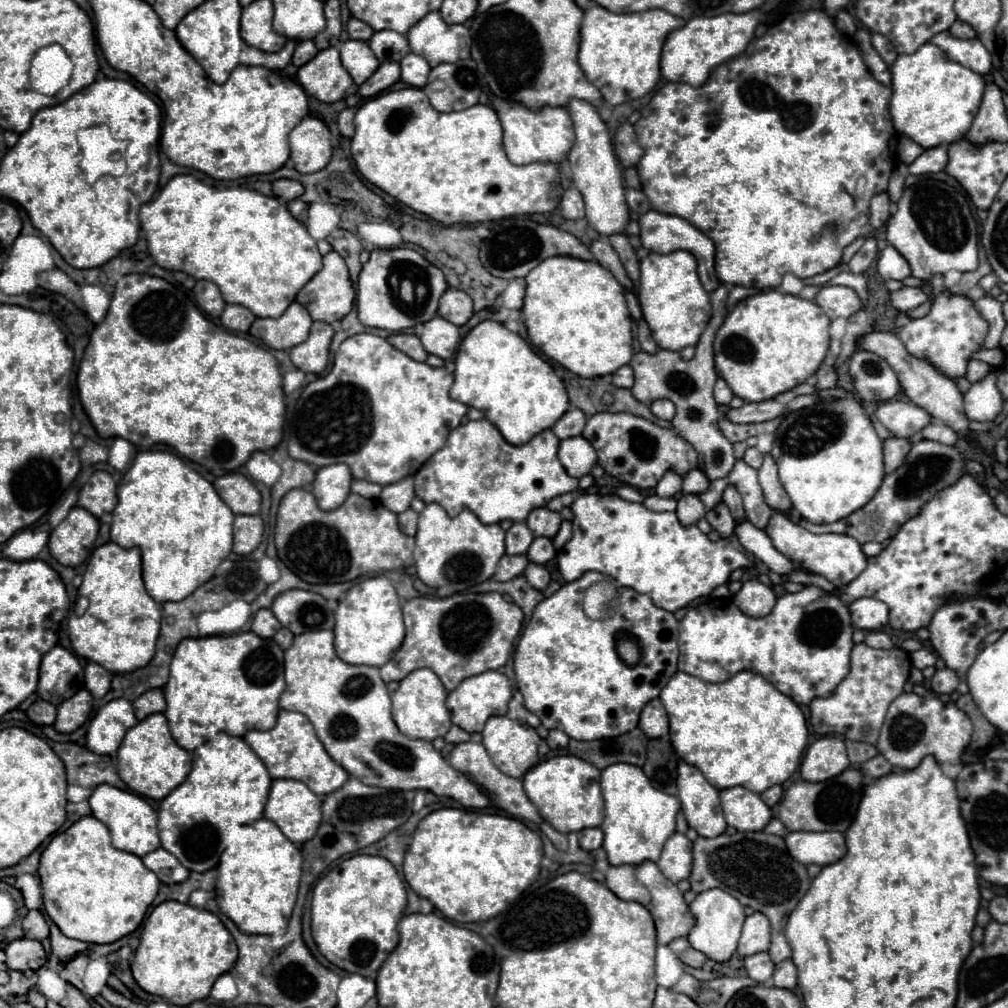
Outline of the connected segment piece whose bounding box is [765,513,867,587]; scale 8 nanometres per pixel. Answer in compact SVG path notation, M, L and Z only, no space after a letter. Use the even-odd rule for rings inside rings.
M775 513L771 517L765 533L771 537L775 549L781 551L789 561L793 561L795 565L799 565L811 573L823 575L835 587L843 587L843 585L851 583L867 567L867 557L861 549L861 543L857 539L853 539L851 535L835 535L835 533L813 535L807 529L803 529L801 525L793 523L783 513Z

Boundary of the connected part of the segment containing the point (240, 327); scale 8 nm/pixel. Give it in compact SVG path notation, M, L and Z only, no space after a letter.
M225 305L225 311L221 315L221 323L227 329L241 331L241 333L245 333L255 319L257 317L247 307L243 307L243 305Z

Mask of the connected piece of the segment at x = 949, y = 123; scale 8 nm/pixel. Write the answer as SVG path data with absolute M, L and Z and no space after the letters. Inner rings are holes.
M925 43L915 53L899 55L891 65L891 77L893 97L889 111L899 133L925 149L949 145L965 137L985 89L985 79L979 73L951 61L937 45Z

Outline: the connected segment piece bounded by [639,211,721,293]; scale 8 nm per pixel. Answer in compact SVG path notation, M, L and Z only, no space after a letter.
M649 211L649 213L641 215L639 225L641 225L641 243L643 243L645 249L649 249L653 253L673 253L677 249L685 249L685 251L689 251L697 257L697 263L699 263L697 271L699 271L699 277L703 281L705 291L713 293L721 285L721 281L715 275L715 245L705 233L701 233L697 227L689 225L689 221L685 221L681 217L675 217L675 215Z

